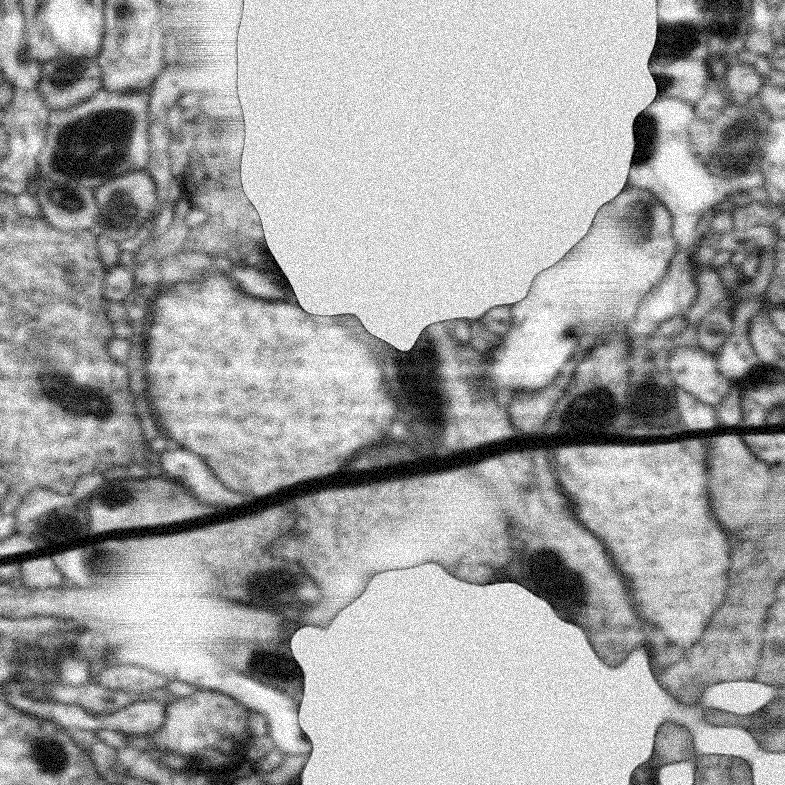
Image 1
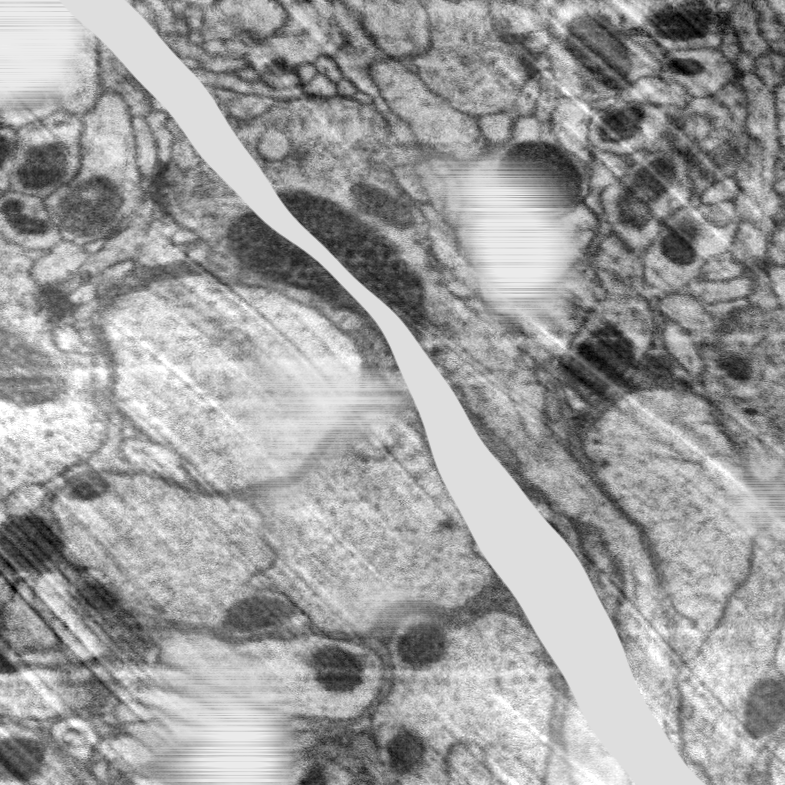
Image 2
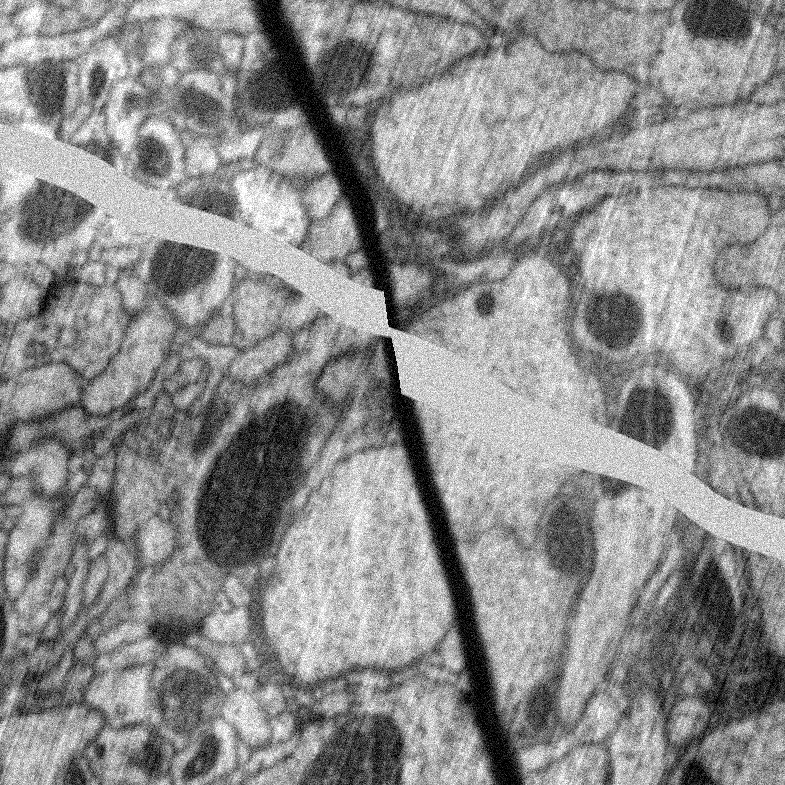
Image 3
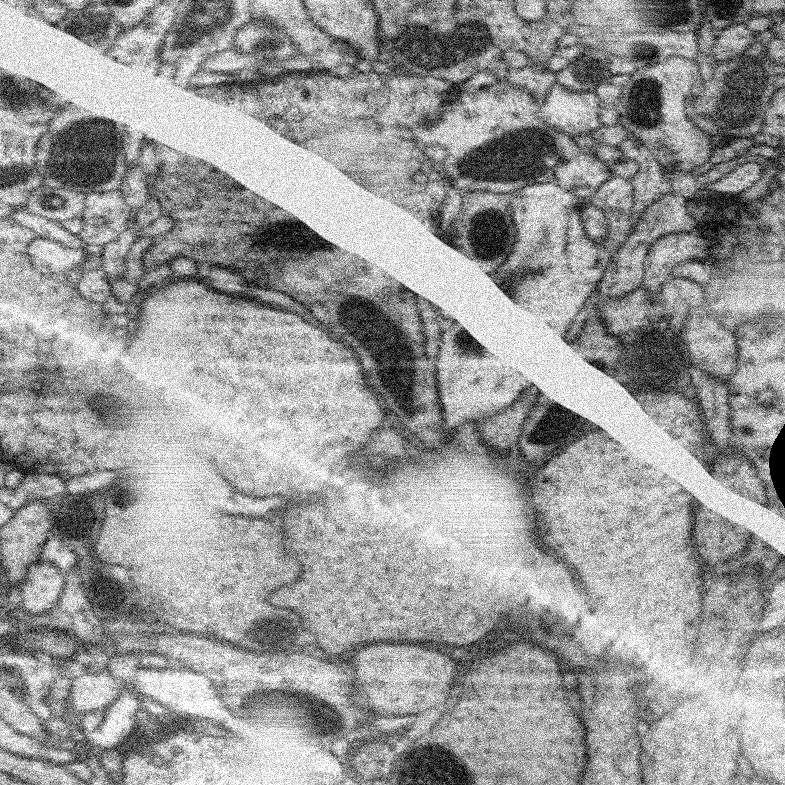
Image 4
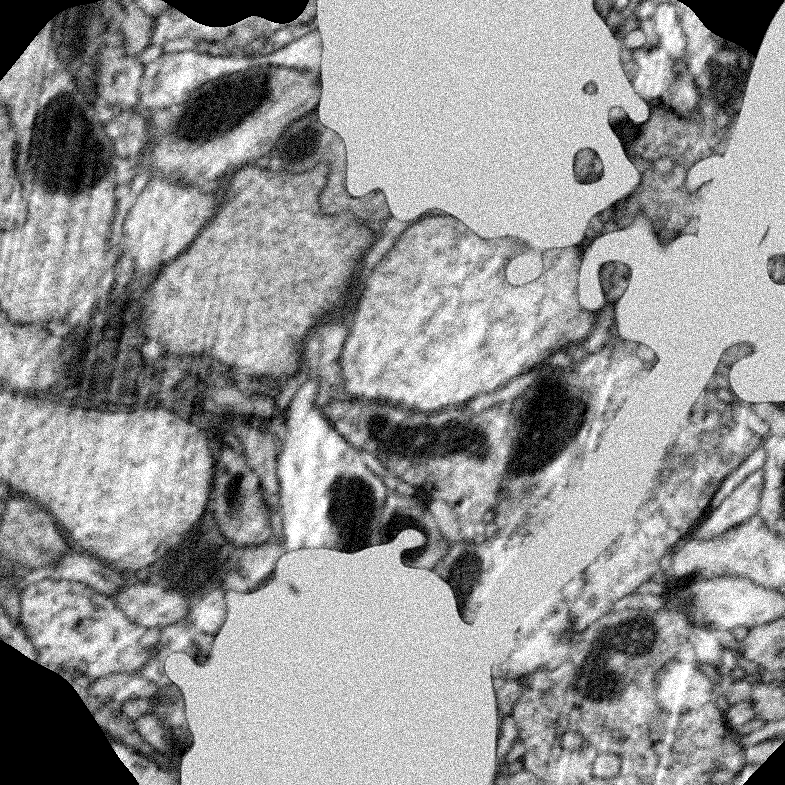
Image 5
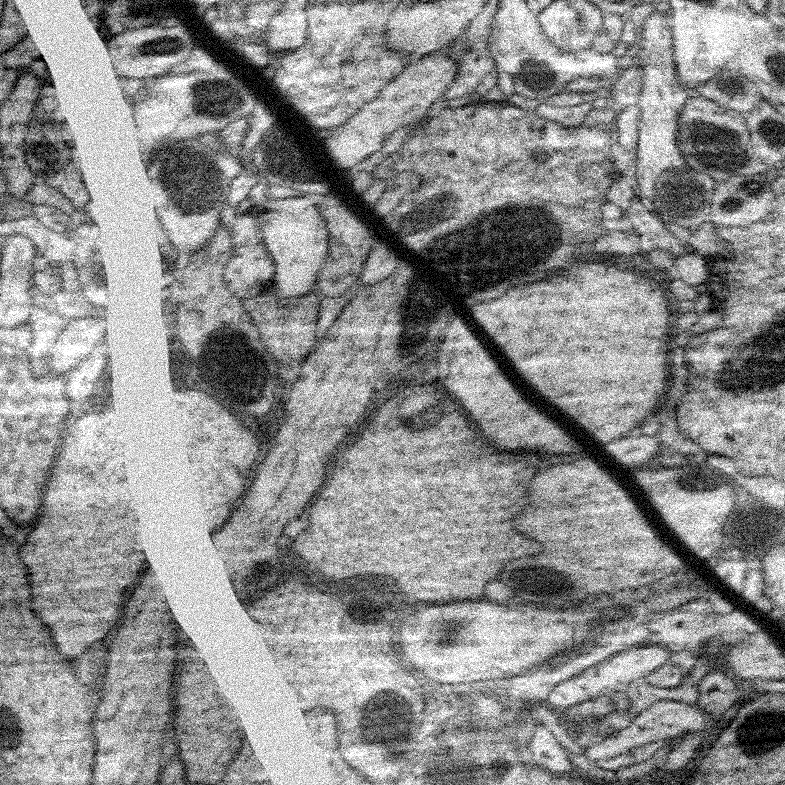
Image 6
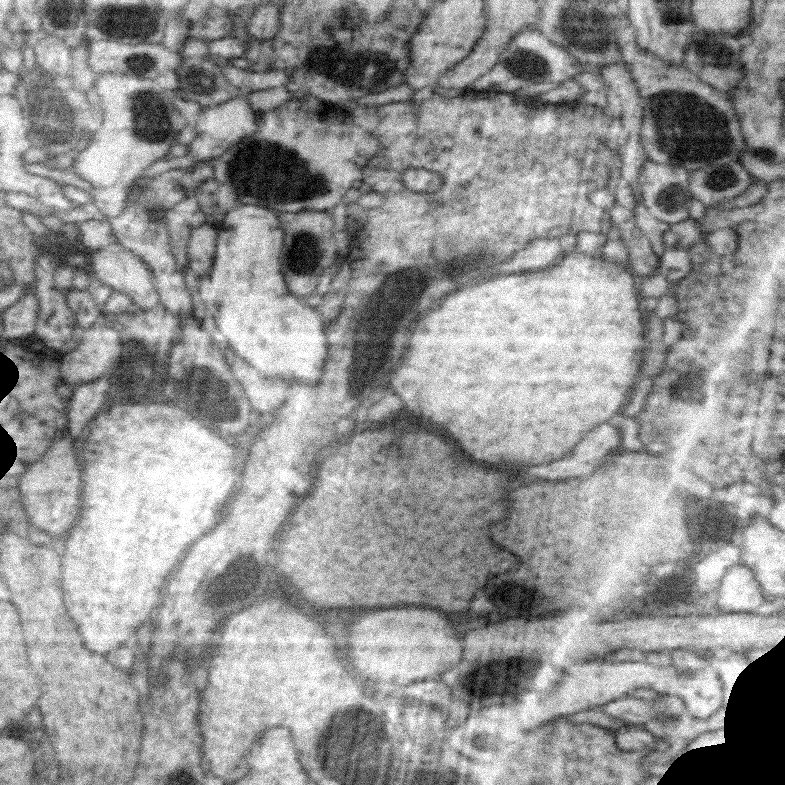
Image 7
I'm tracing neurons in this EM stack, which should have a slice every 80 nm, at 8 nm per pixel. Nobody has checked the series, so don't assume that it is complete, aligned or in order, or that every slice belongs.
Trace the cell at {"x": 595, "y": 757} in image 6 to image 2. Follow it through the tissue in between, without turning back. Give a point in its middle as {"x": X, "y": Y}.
{"x": 135, "y": 756}

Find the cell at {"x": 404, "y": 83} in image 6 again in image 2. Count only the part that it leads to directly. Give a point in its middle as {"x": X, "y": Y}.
{"x": 434, "y": 121}

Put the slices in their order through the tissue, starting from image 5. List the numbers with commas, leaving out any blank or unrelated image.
5, 4, 7, 1, 6, 2, 3

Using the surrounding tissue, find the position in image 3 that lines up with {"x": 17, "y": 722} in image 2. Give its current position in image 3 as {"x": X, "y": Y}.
{"x": 667, "y": 784}

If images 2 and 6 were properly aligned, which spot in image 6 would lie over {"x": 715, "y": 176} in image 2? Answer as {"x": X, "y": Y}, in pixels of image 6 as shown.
{"x": 59, "y": 182}

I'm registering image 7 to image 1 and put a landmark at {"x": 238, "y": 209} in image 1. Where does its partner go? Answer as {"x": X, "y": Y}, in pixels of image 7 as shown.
{"x": 553, "y": 189}

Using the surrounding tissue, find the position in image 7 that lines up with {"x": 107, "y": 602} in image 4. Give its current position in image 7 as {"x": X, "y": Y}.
{"x": 674, "y": 596}

